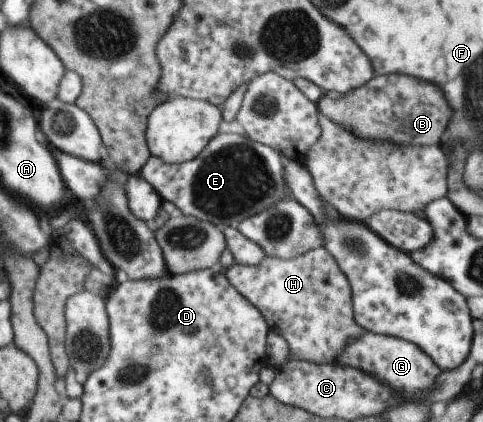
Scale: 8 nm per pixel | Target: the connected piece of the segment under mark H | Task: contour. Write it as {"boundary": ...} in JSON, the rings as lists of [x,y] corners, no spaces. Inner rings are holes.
{"boundary":[[[322,246],[287,260],[265,256],[256,266],[234,264],[224,276],[240,295],[262,312],[270,331],[286,341],[288,361],[330,363],[345,350],[348,342],[365,333],[353,319],[347,279]]]}

